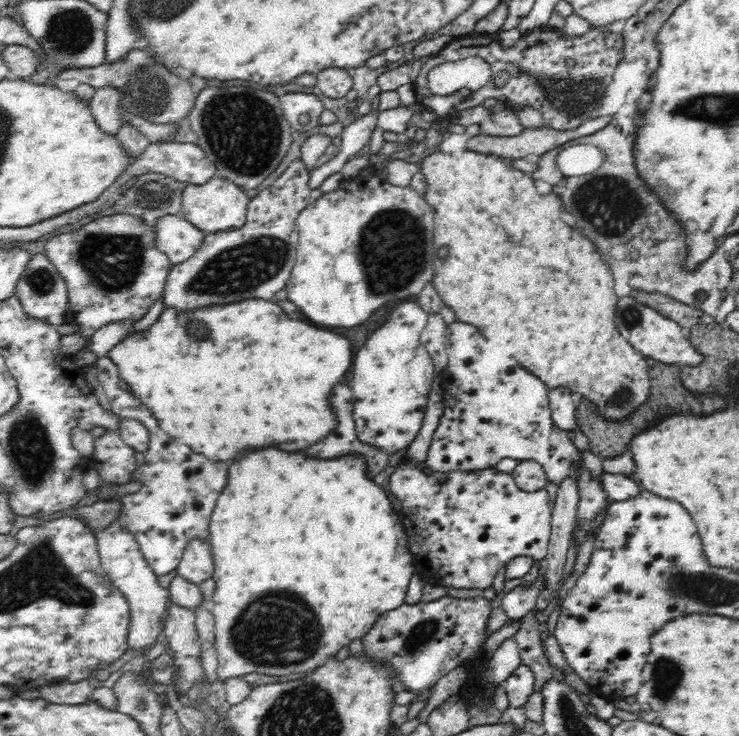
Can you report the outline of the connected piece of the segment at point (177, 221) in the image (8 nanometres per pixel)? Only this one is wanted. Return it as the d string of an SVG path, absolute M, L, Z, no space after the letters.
M181 215L160 216L156 220L156 247L168 256L172 264L178 264L189 260L202 246L204 231L194 227L186 217Z

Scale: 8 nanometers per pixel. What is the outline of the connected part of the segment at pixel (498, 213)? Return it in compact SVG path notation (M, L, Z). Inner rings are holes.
M466 132L464 134L450 134L439 145L439 151L421 160L420 171L426 177L427 183L424 197L436 212L434 214L434 222L436 222L436 226L434 226L434 234L436 234L434 236L434 248L438 252L444 252L444 256L446 256L446 258L438 258L440 268L436 270L433 286L436 286L435 289L445 305L454 311L456 320L474 324L486 336L488 354L492 354L496 358L498 356L510 356L510 358L516 359L524 369L540 377L540 380L546 383L549 390L570 388L577 398L586 397L586 399L592 401L598 407L598 410L596 410L598 415L602 415L604 419L610 419L610 421L625 419L648 398L651 393L651 384L649 382L647 358L638 349L632 347L620 335L620 331L616 330L614 312L604 312L604 310L616 310L616 302L618 302L618 296L614 292L614 280L612 280L610 268L598 256L596 248L592 248L594 244L588 238L584 238L580 230L572 230L568 224L562 222L560 214L564 212L564 208L562 208L562 199L560 199L558 193L539 194L536 192L533 178L528 173L514 169L512 159L489 156L468 149L467 144L473 137ZM498 342L508 342L510 346L514 346L514 352L506 352L506 348L502 348L502 344L498 344Z

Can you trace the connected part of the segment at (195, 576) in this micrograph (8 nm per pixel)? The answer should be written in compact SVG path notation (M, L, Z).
M194 537L184 549L175 574L182 575L188 581L199 585L208 578L213 578L214 563L208 540Z

